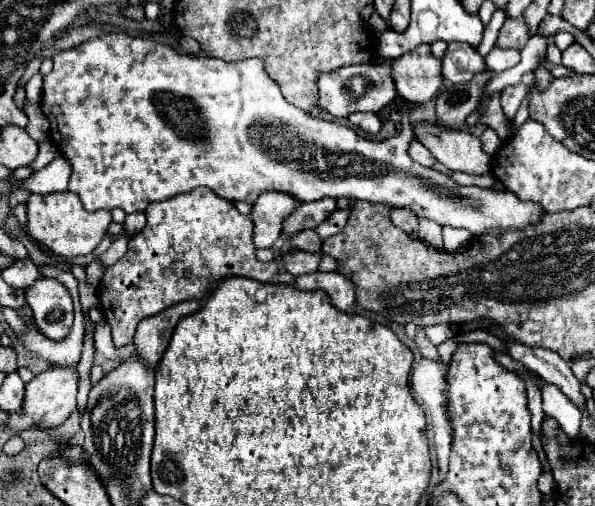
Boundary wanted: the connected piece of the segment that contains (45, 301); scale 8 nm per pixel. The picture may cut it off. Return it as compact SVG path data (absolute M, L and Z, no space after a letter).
M38 278L26 288L26 300L34 312L38 330L50 340L64 340L74 322L74 306L68 288L56 278Z

